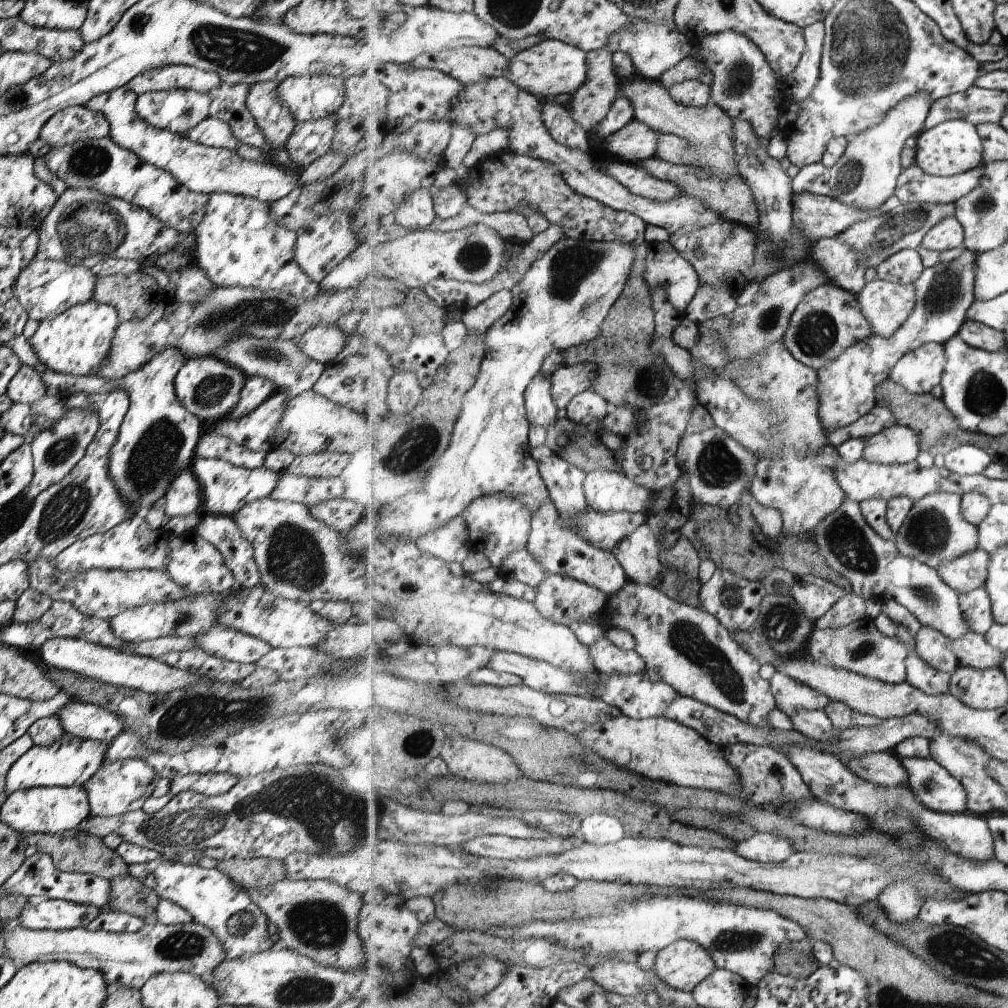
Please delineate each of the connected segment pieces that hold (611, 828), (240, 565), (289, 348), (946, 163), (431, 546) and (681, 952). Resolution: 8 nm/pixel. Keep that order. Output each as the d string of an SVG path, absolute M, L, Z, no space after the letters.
M601 813L583 819L578 833L586 842L597 845L617 843L625 838L621 820Z
M206 514L196 524L194 532L221 554L225 566L233 574L234 586L246 588L259 584L253 550L230 516Z
M237 336L223 344L223 350L218 353L220 360L227 365L239 368L247 378L257 376L267 378L274 385L276 392L282 392L289 397L295 397L312 389L313 384L323 373L323 364L303 356L297 348L296 339L283 340L281 337L273 340L255 338L255 336Z
M964 119L946 121L918 136L916 165L929 175L951 177L964 174L984 164L983 140L977 126Z
M453 518L447 526L440 526L439 530L431 530L431 534L416 538L415 544L421 552L433 554L447 563L456 562L462 565L470 553L465 546L467 533L466 523L462 518Z
M682 939L659 952L654 968L665 984L694 992L715 973L717 964L705 946L695 940Z

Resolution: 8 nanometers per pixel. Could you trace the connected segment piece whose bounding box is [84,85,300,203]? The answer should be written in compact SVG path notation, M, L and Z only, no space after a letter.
M124 85L87 100L84 106L88 110L102 113L107 118L108 138L116 146L129 150L139 158L139 161L171 174L171 177L187 190L207 195L227 192L271 203L286 196L298 186L300 170L283 168L268 157L260 162L244 160L236 152L203 146L183 138L183 135L147 126L147 122L136 116L135 102L136 95Z

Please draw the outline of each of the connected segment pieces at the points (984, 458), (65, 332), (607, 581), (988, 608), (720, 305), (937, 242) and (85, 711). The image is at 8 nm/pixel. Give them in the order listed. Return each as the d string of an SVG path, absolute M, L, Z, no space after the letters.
M960 446L944 456L946 468L961 475L979 475L991 466L992 458L977 446Z
M90 299L67 308L49 321L40 321L28 342L37 360L52 372L74 376L93 375L107 360L109 344L117 324L113 306Z
M553 502L541 504L539 510L532 513L531 537L528 548L531 550L531 554L535 554L535 558L539 558L547 566L549 574L571 576L571 578L585 582L610 596L619 593L619 590L623 590L630 581L622 563L615 558L612 551L598 548L586 542L573 529L563 524L562 515Z
M986 586L965 592L961 596L963 614L971 624L974 633L986 635L994 624L992 601Z
M713 286L699 288L699 294L695 296L695 302L687 308L686 319L701 324L717 314L728 315L737 308L735 294L725 290L717 290Z
M949 216L930 230L920 247L929 251L945 252L962 247L965 240L966 231L963 229L962 223L956 216Z
M71 701L56 714L66 734L82 740L109 743L120 734L123 720L119 713L105 711L101 706Z

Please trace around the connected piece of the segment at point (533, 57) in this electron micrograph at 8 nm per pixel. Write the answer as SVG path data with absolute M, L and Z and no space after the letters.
M545 39L537 46L521 52L510 60L511 66L506 78L530 94L539 96L542 100L559 94L572 95L575 90L579 90L585 84L589 72L587 52L557 39Z

